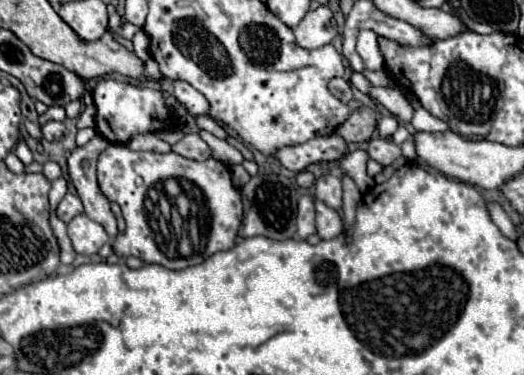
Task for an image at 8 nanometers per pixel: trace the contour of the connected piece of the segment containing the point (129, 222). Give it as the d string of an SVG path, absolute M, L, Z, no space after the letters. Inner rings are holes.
M109 144L97 160L97 182L101 194L121 206L125 218L125 230L113 240L113 252L119 258L137 256L147 264L183 270L235 244L243 218L241 194L231 184L231 170L215 158L197 162L173 152L135 152L123 144ZM165 178L189 180L201 190L201 202L191 202L189 214L179 214L175 206L161 208L161 198L165 198L161 182Z

